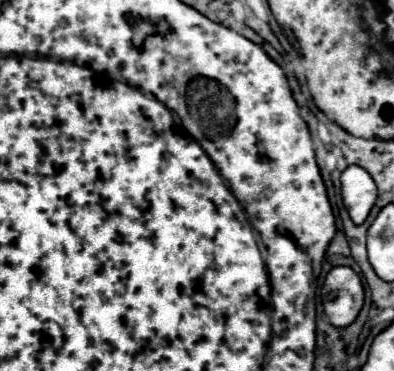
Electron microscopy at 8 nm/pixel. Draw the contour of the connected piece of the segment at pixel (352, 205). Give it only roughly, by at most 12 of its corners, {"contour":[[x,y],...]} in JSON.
{"contour":[[353,164],[341,172],[341,196],[361,224],[377,200],[369,172]]}

